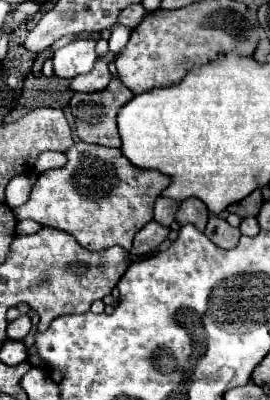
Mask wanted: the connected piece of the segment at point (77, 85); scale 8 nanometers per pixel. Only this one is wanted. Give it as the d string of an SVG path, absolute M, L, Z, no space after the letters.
M107 52L105 56L97 58L95 66L91 72L87 74L81 74L81 76L75 76L73 82L71 82L71 88L75 92L99 92L99 90L105 90L107 84L111 82L111 70L109 70L109 64L115 60L115 54Z

